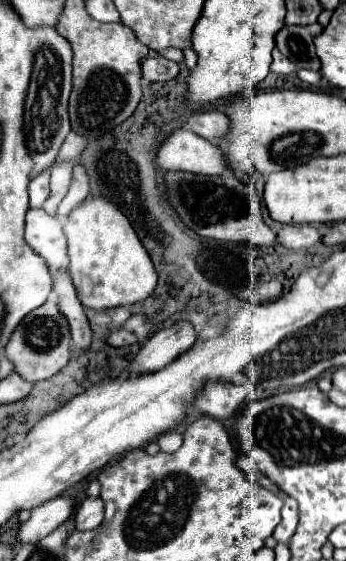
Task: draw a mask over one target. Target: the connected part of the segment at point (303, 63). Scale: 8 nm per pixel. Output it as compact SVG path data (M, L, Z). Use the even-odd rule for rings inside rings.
M319 23L313 25L285 25L275 35L275 47L293 63L299 63L301 69L319 71L321 65L315 55L313 37L319 35L323 27Z

